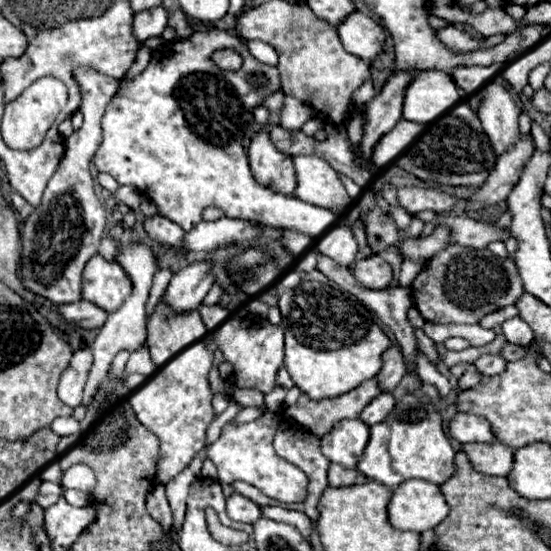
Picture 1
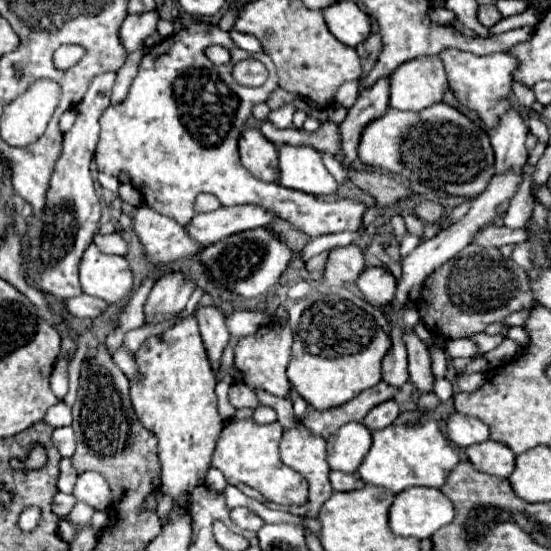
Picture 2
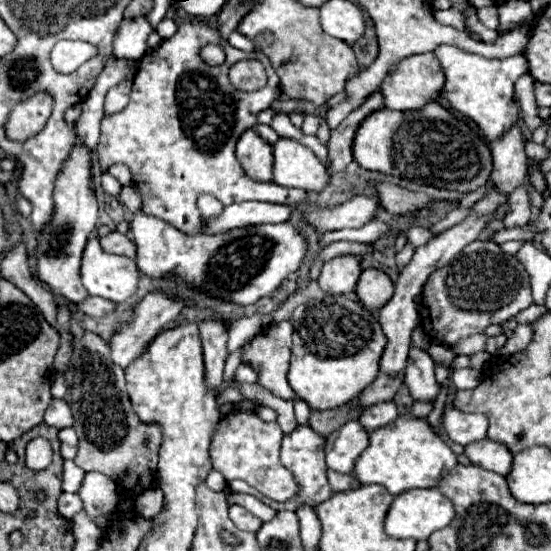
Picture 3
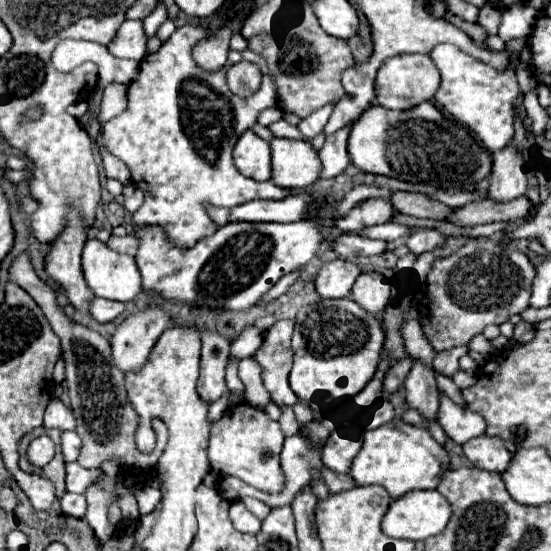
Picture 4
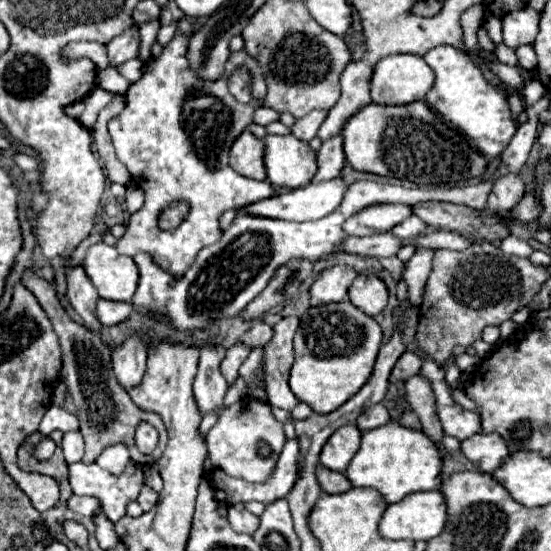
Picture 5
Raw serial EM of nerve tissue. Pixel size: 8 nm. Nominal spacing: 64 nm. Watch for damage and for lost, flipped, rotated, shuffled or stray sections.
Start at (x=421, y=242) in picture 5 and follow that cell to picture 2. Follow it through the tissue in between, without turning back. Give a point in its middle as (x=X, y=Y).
(x=415, y=227)

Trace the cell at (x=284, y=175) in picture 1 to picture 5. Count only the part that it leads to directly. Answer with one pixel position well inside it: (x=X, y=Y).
(x=247, y=151)

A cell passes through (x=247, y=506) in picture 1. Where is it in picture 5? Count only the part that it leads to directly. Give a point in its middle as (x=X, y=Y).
(x=239, y=518)

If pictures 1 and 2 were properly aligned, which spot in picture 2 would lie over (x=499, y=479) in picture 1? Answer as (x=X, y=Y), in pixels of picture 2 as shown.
(x=502, y=483)

